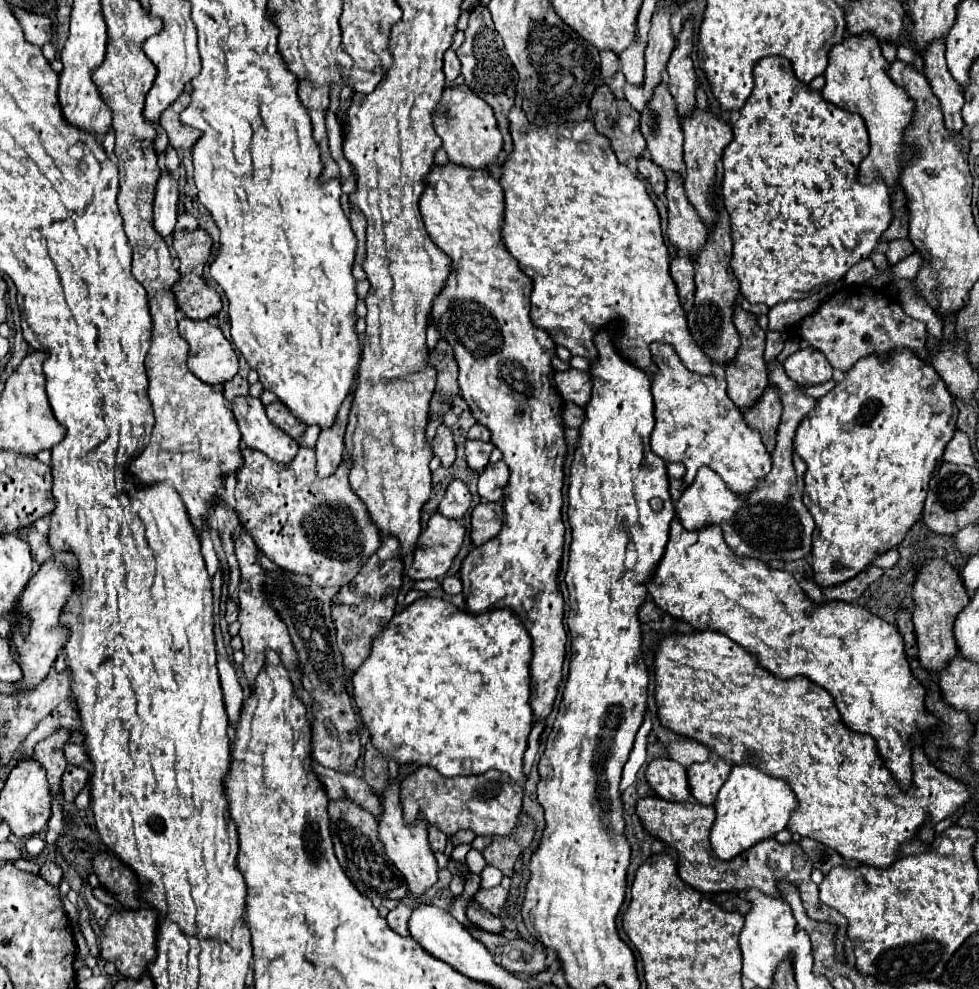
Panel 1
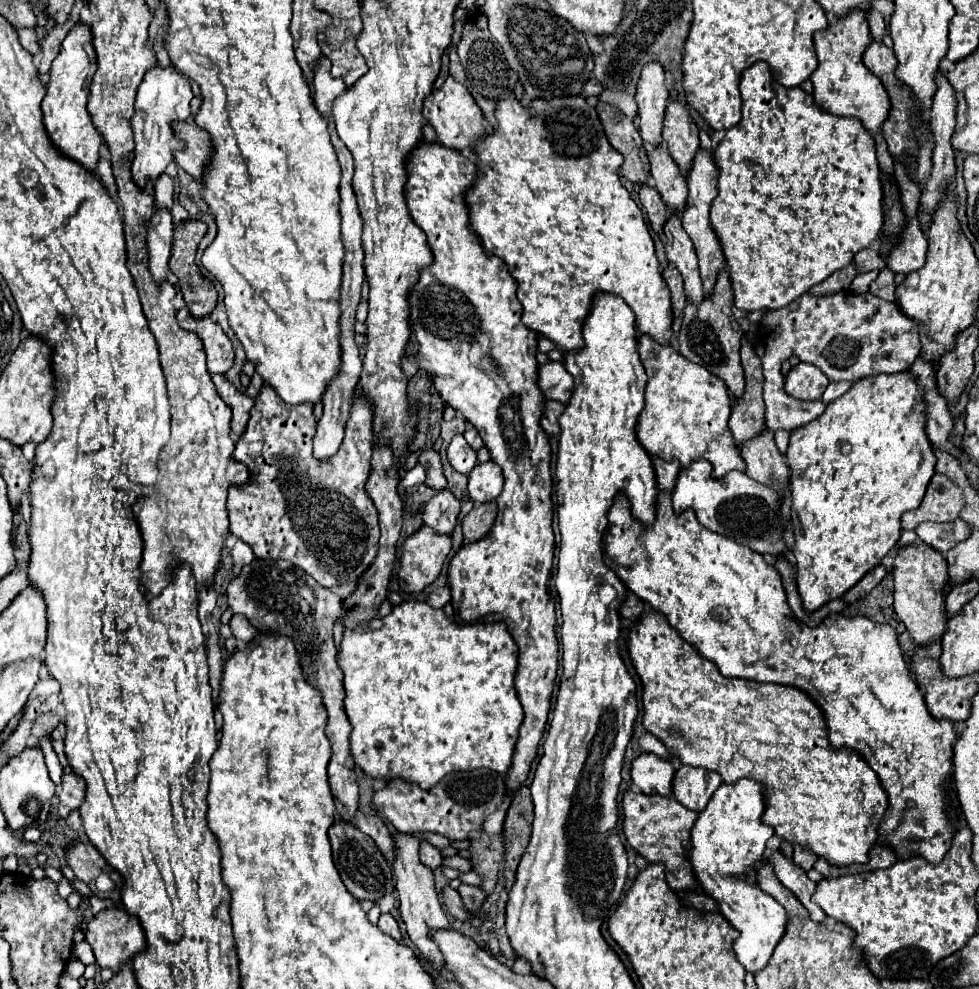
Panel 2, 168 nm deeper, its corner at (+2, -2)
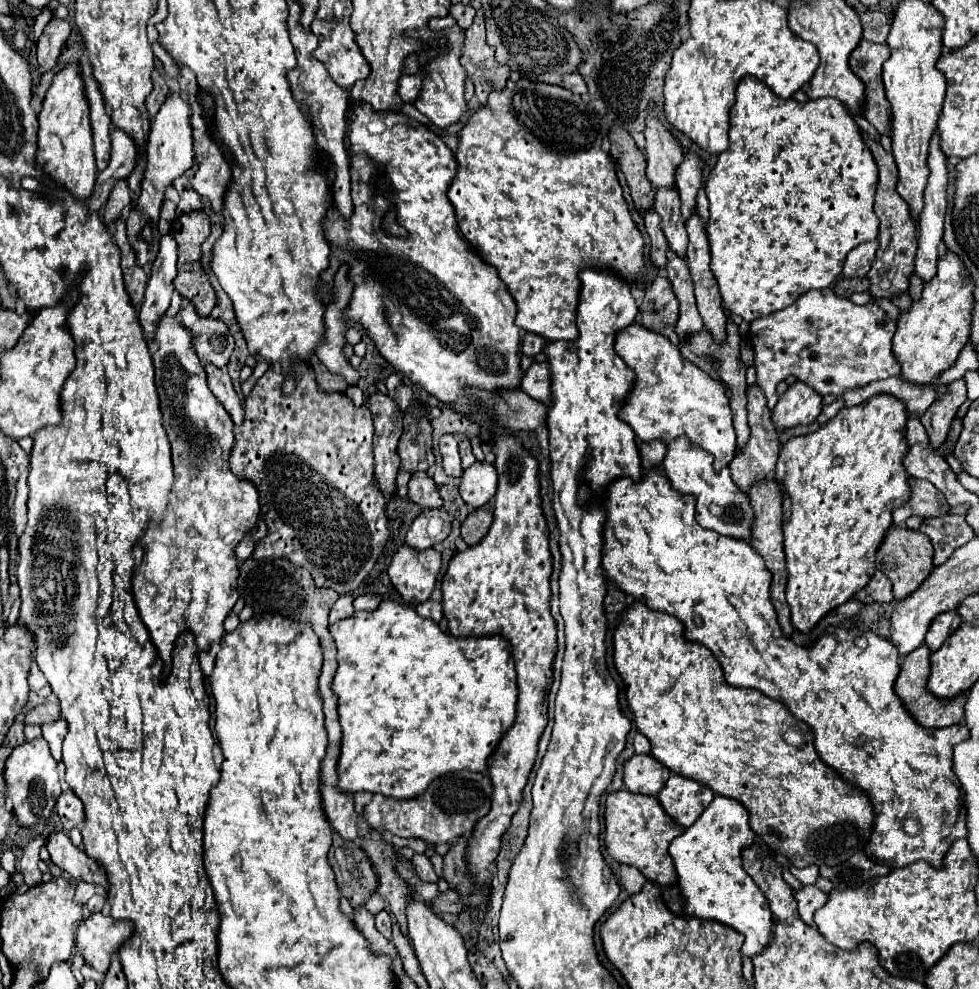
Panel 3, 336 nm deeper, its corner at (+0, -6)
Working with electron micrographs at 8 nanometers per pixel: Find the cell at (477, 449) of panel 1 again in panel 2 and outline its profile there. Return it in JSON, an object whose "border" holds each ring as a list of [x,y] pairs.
{"border":[[[456,434],[450,440],[450,446],[448,446],[446,454],[448,454],[450,466],[456,472],[460,472],[460,474],[468,474],[472,470],[472,466],[476,464],[476,452],[466,444],[466,440],[464,440],[462,434]]]}

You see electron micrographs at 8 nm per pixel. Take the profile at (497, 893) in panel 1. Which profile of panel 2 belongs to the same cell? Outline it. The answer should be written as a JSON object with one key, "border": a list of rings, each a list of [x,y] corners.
{"border":[[[460,884],[458,894],[460,894],[460,898],[462,898],[462,902],[464,902],[464,908],[466,908],[468,912],[476,912],[476,910],[482,906],[484,898],[486,898],[484,890],[480,892],[478,886],[468,886],[468,884]]]}

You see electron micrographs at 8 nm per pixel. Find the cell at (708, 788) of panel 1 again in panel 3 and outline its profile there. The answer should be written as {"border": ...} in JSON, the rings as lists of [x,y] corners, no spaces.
{"border":[[[672,774],[666,786],[660,790],[658,800],[678,824],[688,828],[698,820],[698,816],[714,800],[714,796],[716,794],[708,786],[696,784],[694,780],[680,774]]]}

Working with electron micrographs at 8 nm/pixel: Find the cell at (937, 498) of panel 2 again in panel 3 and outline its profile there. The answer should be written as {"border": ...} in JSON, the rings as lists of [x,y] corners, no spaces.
{"border":[[[910,478],[910,486],[912,486],[912,496],[910,502],[902,508],[896,508],[892,518],[896,526],[904,526],[904,522],[910,516],[920,516],[920,518],[936,518],[940,516],[942,504],[944,504],[944,496],[942,492],[938,492],[938,488],[926,480],[914,480]]]}

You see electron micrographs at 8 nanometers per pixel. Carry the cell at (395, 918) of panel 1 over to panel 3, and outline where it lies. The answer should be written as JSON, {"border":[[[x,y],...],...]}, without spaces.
{"border":[[[380,912],[376,914],[376,928],[378,932],[384,936],[384,938],[392,938],[392,920],[390,920],[390,914],[388,912]]]}

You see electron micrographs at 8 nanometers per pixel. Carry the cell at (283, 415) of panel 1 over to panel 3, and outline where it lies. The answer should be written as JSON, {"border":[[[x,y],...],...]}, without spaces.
{"border":[[[270,366],[256,382],[246,398],[244,424],[234,428],[236,442],[230,452],[230,468],[246,480],[254,480],[260,492],[260,516],[268,526],[268,534],[256,540],[252,558],[286,558],[306,568],[318,588],[332,588],[338,594],[350,594],[370,574],[382,554],[388,532],[386,502],[374,492],[374,456],[372,456],[372,412],[368,396],[360,408],[346,394],[324,394],[318,390],[310,366],[302,368],[302,380],[294,396],[282,396],[282,370]]]}

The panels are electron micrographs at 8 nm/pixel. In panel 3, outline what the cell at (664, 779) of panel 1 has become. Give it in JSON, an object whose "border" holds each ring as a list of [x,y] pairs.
{"border":[[[636,754],[624,764],[624,784],[634,794],[658,796],[670,770],[650,754]]]}

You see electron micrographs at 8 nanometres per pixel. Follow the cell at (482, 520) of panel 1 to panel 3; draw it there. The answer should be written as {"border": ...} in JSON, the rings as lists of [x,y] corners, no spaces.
{"border":[[[488,502],[468,514],[468,518],[462,522],[462,538],[468,546],[478,544],[490,530],[492,526],[492,514],[494,514],[494,502]]]}

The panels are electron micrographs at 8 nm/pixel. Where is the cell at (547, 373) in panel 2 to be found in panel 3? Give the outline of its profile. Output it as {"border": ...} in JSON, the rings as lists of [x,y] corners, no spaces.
{"border":[[[534,362],[524,378],[520,388],[534,400],[552,406],[552,376],[550,376],[550,364],[548,362]]]}

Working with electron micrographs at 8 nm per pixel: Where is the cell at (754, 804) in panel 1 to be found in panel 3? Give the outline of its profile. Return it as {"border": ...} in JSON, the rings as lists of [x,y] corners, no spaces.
{"border":[[[716,796],[702,816],[670,844],[678,884],[684,896],[684,912],[688,916],[722,922],[746,937],[742,957],[754,958],[774,940],[774,914],[764,892],[752,882],[742,868],[742,850],[748,848],[756,834],[748,824],[748,810],[732,798]]]}

